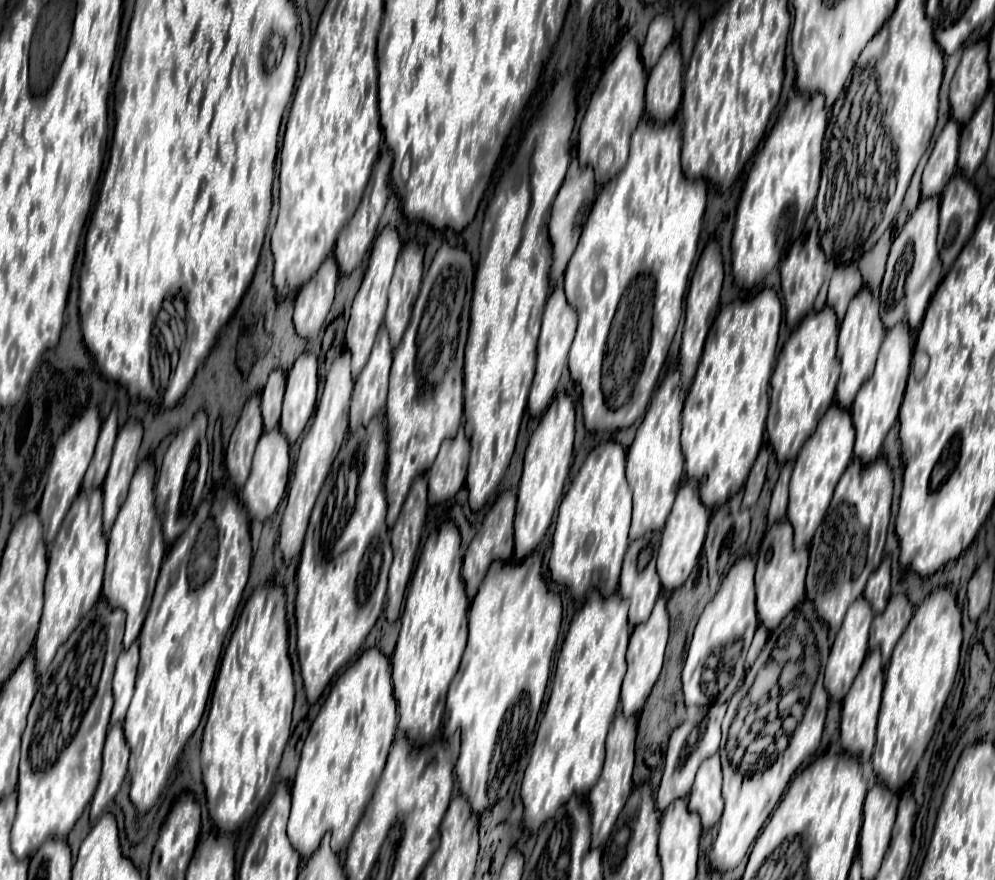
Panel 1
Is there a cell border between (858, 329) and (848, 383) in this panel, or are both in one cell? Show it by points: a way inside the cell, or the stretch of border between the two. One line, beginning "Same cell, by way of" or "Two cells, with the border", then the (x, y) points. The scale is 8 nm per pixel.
Same cell, by way of (852, 355)

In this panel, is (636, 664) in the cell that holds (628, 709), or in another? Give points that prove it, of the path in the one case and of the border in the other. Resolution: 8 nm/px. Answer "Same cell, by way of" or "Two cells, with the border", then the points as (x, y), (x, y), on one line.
Same cell, by way of (635, 695)

